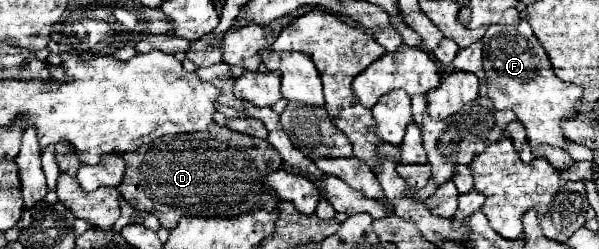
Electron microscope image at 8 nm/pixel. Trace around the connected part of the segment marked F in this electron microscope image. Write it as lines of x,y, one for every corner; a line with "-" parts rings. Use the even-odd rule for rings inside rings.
522,20
520,24
514,24
514,26
488,26
486,34
484,34
484,72
486,72
486,80
488,80
488,96
492,100
492,104
498,108
498,110
512,110
516,114
516,118
526,126
528,130
528,142
530,146
558,146
558,148
564,148
564,146
570,146
574,142
570,142
560,124
562,120
566,118
574,118
578,114
576,110
576,104
582,104
582,88
576,86
576,84
568,84
568,82
562,82
554,68
552,68
552,62
548,60
548,54
544,52
542,44
536,40
530,24
526,20

